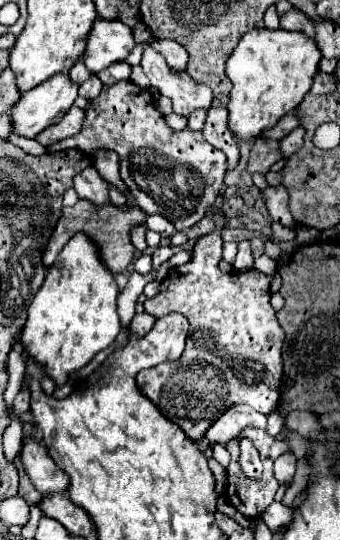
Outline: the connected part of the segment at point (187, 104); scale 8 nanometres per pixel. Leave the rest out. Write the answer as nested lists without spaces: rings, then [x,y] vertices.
[[[144,45],[144,55],[140,65],[146,77],[150,79],[152,87],[156,87],[160,95],[166,95],[174,101],[174,113],[190,115],[198,107],[202,107],[204,111],[210,109],[214,97],[210,87],[198,85],[188,77],[188,73],[172,73],[164,57],[158,51],[154,51],[150,45]]]

